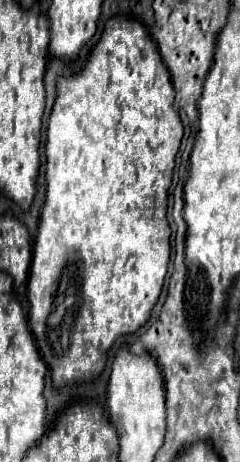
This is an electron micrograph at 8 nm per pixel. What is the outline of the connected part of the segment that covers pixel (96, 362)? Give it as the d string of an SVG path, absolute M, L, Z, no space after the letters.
M114 17L106 23L102 39L96 43L90 61L86 67L68 79L58 81L58 97L54 101L54 109L48 121L48 141L46 141L46 179L48 179L48 193L46 193L46 205L40 215L38 235L34 243L34 257L30 265L30 277L28 277L28 301L30 301L30 329L36 337L38 351L52 373L52 383L56 389L62 389L68 383L84 383L100 377L108 351L112 343L126 333L134 333L138 327L142 327L152 307L156 305L164 277L168 271L170 261L170 223L168 223L168 189L172 183L174 173L174 161L176 153L180 149L182 141L182 121L178 111L174 109L174 89L170 81L170 73L156 49L156 41L148 35L142 23L138 21L122 21L122 17Z

